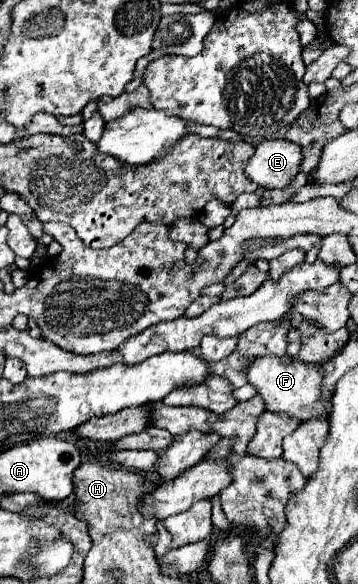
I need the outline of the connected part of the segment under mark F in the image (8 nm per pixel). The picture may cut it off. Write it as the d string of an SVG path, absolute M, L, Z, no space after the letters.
M264 356L248 368L248 382L258 388L258 394L264 398L266 410L270 412L286 414L300 422L328 416L328 400L322 398L324 372L320 366L304 364L290 356L284 356L284 358Z

